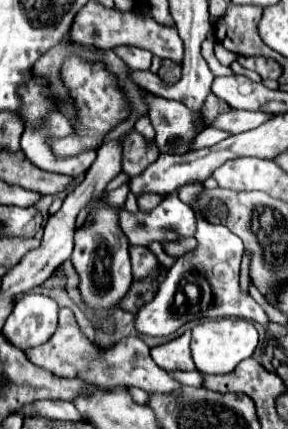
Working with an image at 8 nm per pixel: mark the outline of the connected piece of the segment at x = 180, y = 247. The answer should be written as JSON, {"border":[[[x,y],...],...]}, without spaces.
{"border":[[[179,239],[179,241],[175,241],[175,243],[167,243],[167,245],[163,245],[163,249],[165,249],[167,253],[173,249],[173,253],[169,253],[169,255],[181,257],[181,255],[185,255],[185,253],[195,251],[195,249],[197,249],[197,241],[195,241],[195,239]]]}

